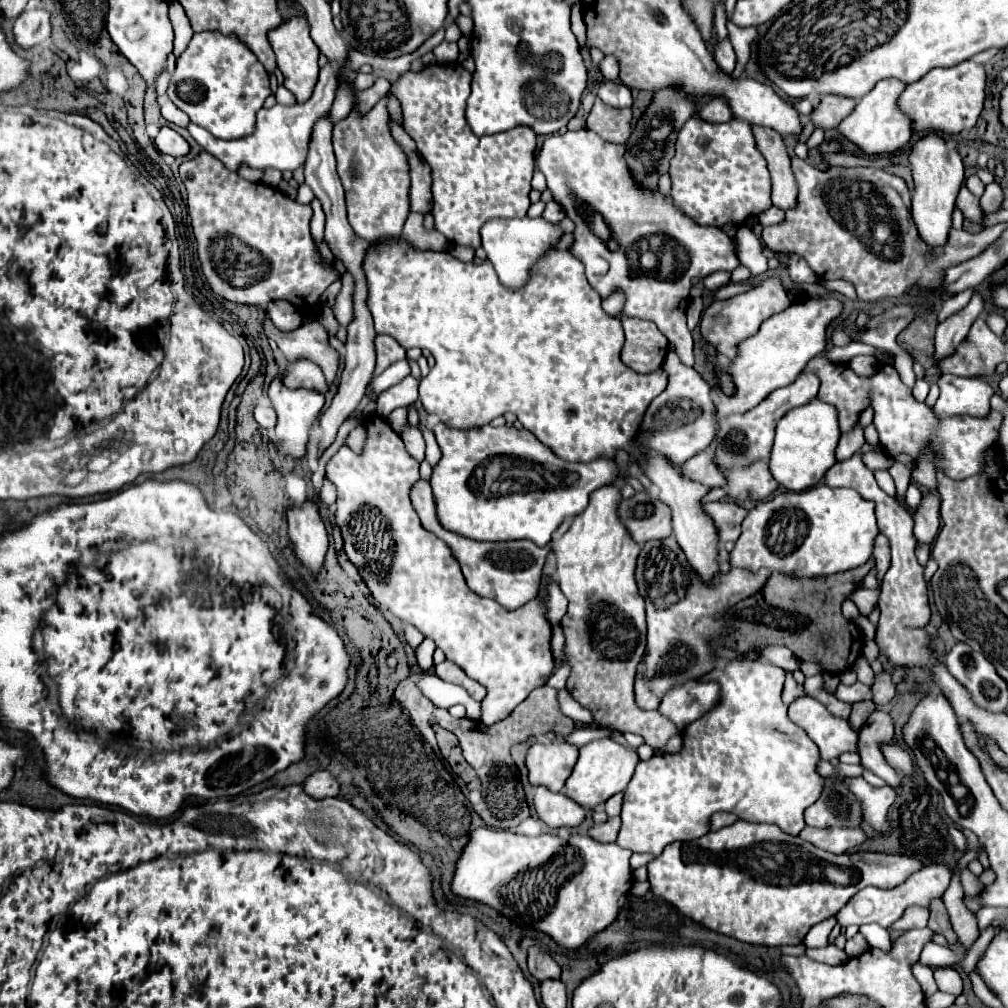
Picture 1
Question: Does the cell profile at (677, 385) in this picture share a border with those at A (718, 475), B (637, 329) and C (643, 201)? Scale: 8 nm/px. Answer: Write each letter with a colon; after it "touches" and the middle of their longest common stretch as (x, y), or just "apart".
A: touches (695, 454)
B: touches (665, 357)
C: touches (681, 359)

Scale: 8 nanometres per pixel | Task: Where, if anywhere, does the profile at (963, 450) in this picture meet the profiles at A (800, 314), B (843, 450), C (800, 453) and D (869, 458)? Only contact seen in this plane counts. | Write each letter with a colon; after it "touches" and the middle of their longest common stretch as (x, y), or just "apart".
A: touches (809, 361)
B: touches (850, 428)
C: touches (835, 408)
D: touches (887, 453)

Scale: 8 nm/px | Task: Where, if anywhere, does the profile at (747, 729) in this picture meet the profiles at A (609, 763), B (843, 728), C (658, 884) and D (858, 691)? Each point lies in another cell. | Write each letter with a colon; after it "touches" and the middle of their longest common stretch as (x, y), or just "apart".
A: touches (632, 776)
B: touches (805, 732)
C: touches (770, 824)
D: apart

